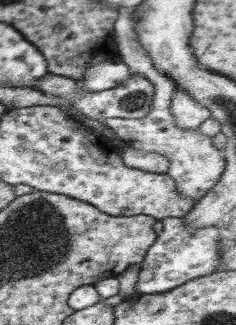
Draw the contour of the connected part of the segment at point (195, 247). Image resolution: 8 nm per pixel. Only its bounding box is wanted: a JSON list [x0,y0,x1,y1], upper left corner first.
[103,217,220,307]

